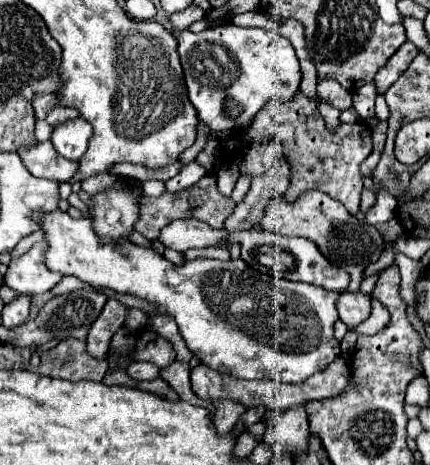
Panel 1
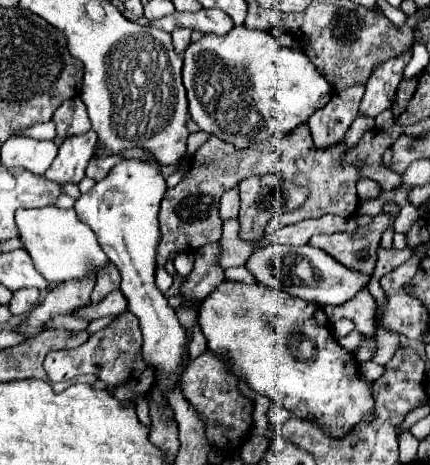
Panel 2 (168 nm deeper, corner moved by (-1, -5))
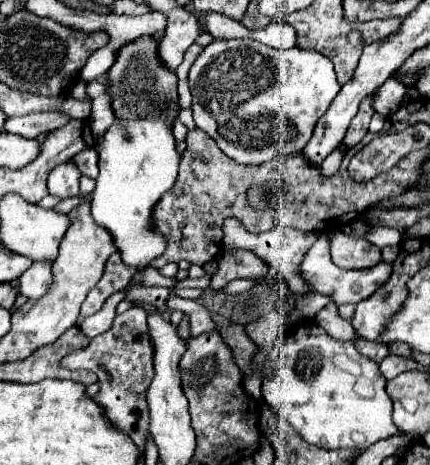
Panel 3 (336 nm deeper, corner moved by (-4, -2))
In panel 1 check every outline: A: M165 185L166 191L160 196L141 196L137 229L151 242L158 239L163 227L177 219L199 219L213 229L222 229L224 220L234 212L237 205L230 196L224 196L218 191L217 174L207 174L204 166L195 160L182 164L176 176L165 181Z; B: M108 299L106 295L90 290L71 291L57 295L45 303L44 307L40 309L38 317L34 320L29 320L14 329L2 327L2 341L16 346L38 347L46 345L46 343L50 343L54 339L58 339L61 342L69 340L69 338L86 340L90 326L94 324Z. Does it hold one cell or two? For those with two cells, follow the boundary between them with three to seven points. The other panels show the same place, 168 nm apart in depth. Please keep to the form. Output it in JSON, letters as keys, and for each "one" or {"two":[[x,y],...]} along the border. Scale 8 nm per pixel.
{"A":{"two":[[207,174],[186,188],[173,192],[166,190]]},"B":"one"}

